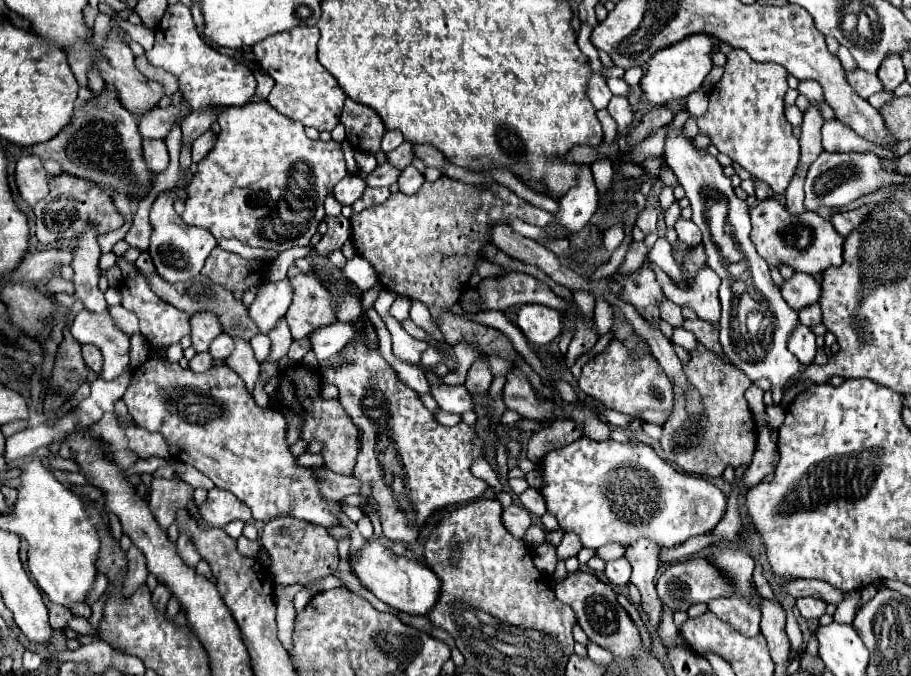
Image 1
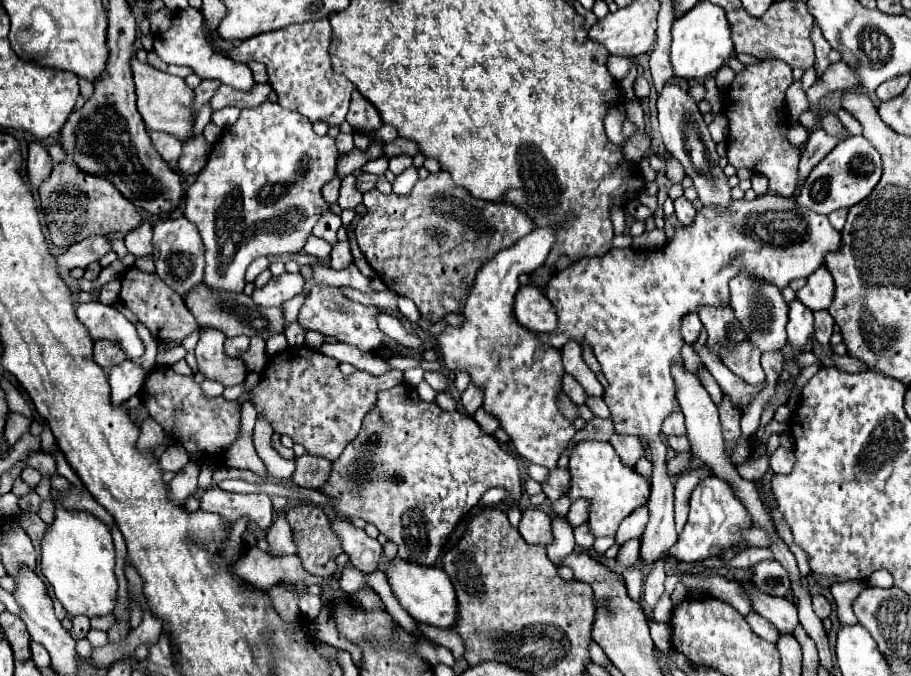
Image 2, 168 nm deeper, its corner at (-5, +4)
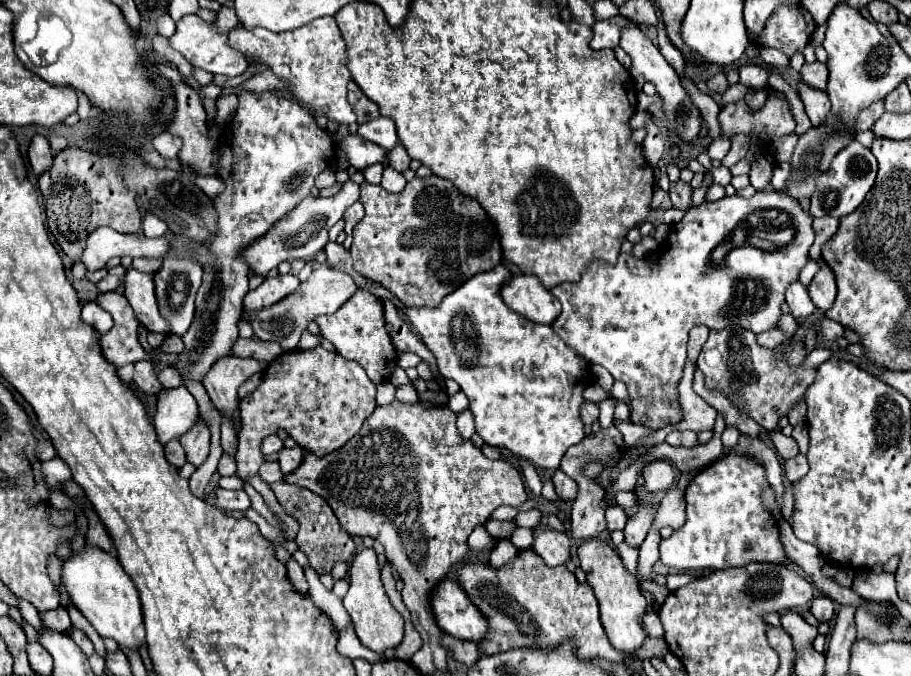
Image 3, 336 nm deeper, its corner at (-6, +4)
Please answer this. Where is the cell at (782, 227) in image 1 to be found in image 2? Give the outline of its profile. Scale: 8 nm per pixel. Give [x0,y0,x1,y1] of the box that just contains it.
[540,194,840,564]

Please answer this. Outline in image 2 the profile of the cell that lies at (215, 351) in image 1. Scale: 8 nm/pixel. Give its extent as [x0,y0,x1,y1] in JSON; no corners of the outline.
[224,336,250,358]

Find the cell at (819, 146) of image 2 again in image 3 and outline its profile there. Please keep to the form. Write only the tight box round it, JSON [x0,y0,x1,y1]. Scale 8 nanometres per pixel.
[855,100,885,132]

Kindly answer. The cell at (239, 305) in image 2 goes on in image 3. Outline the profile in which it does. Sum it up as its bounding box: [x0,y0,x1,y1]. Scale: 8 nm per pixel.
[247,264,357,350]

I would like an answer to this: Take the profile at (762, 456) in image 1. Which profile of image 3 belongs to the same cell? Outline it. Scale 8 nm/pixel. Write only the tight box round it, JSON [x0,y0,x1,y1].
[783,454,809,482]

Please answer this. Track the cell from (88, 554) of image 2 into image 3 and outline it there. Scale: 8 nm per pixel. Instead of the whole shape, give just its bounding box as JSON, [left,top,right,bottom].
[61,544,143,646]

